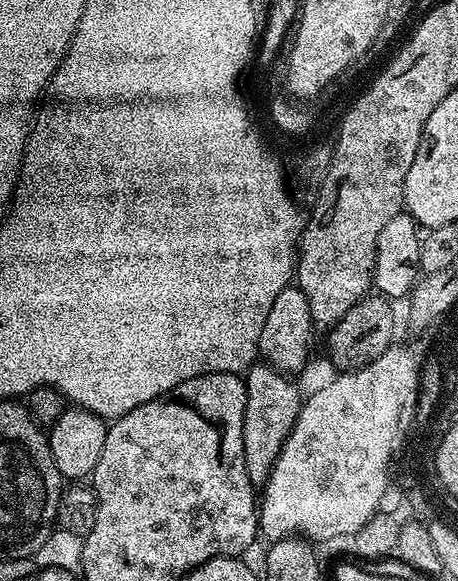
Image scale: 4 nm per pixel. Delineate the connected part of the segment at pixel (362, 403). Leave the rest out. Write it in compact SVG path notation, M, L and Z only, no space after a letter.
M395 342L391 345L390 348L385 350L376 360L369 362L368 364L364 365L363 367L356 368L354 370L347 370L344 371L342 374L339 374L339 377L336 380L331 380L328 382L324 388L319 388L316 390L315 393L312 394L311 397L309 395L302 401L302 408L299 412L299 416L296 419L296 424L292 426L291 433L288 434L287 441L284 442L284 446L280 451L280 456L276 460L276 464L272 468L272 472L268 476L268 480L264 486L261 488L261 499L258 501L257 504L257 511L259 513L259 530L260 533L265 537L268 536L268 541L274 542L277 540L286 540L291 537L299 537L299 538L306 538L312 542L320 542L319 540L335 540L338 536L344 536L344 538L350 538L354 536L357 530L361 530L361 526L365 526L365 522L369 522L369 518L373 518L376 512L380 511L381 505L379 504L383 500L383 495L387 492L387 475L389 477L392 475L393 472L393 465L391 466L391 455L395 452L395 439L399 436L399 419L403 416L403 407L406 406L407 403L414 401L416 397L418 397L421 391L421 377L420 377L420 369L421 369L421 356L414 352L413 349L410 348L407 344L400 344L400 342Z

